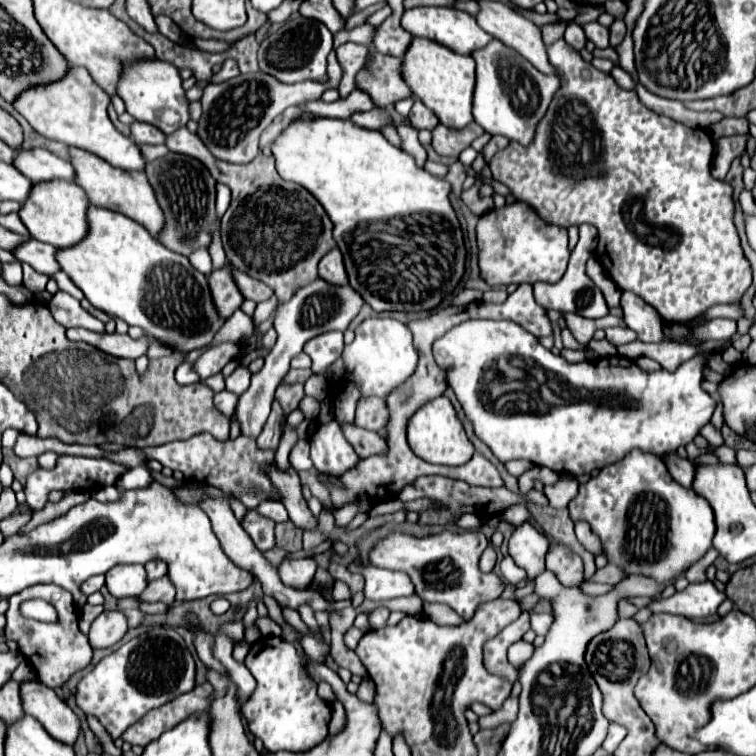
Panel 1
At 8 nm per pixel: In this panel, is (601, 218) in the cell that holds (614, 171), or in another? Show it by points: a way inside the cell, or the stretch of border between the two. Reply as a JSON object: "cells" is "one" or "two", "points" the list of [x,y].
{"cells":"one","points":[[607,195]]}

